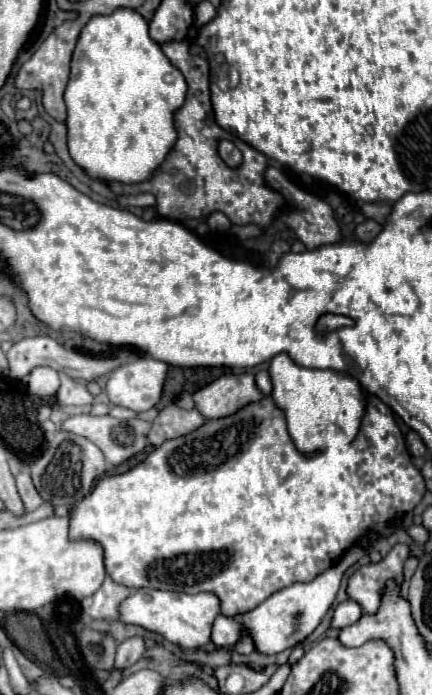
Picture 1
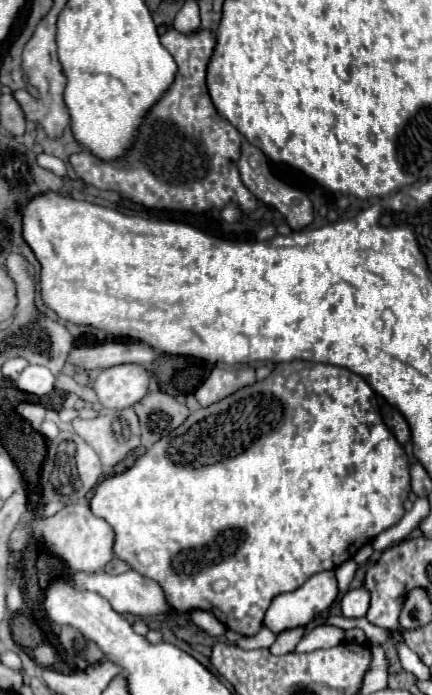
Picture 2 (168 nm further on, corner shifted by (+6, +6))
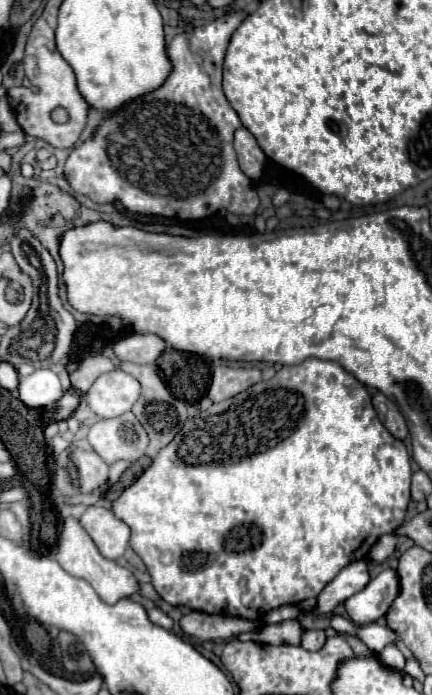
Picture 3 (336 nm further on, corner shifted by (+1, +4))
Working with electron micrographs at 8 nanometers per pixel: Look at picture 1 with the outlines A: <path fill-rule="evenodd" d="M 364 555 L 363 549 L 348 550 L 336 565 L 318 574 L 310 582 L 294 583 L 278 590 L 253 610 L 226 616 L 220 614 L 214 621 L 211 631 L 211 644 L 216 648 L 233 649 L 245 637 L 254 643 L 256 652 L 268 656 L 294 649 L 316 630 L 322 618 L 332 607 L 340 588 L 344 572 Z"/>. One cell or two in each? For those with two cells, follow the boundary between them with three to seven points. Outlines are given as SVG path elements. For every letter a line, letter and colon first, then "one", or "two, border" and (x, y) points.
A: one

